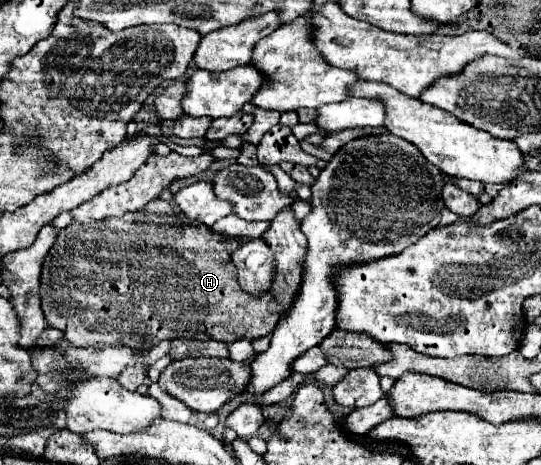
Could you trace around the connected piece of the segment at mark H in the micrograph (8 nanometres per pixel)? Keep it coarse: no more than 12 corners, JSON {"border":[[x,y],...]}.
{"border":[[166,201],[58,233],[42,311],[78,347],[258,339],[234,237]]}

